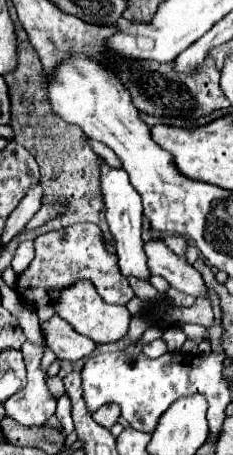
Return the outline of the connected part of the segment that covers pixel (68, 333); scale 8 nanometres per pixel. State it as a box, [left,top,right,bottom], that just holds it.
[43,316,97,362]

